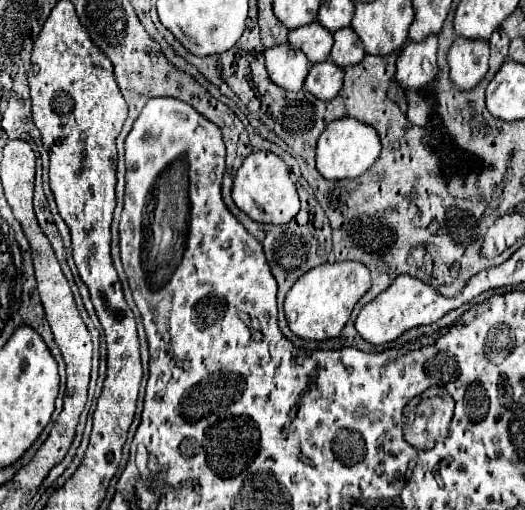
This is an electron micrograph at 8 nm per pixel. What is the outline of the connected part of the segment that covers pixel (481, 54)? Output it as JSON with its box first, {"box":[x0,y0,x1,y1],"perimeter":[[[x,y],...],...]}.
{"box":[448,37,488,89],"perimeter":[[[456,37],[448,51],[450,77],[458,89],[472,89],[488,71],[488,41]]]}

